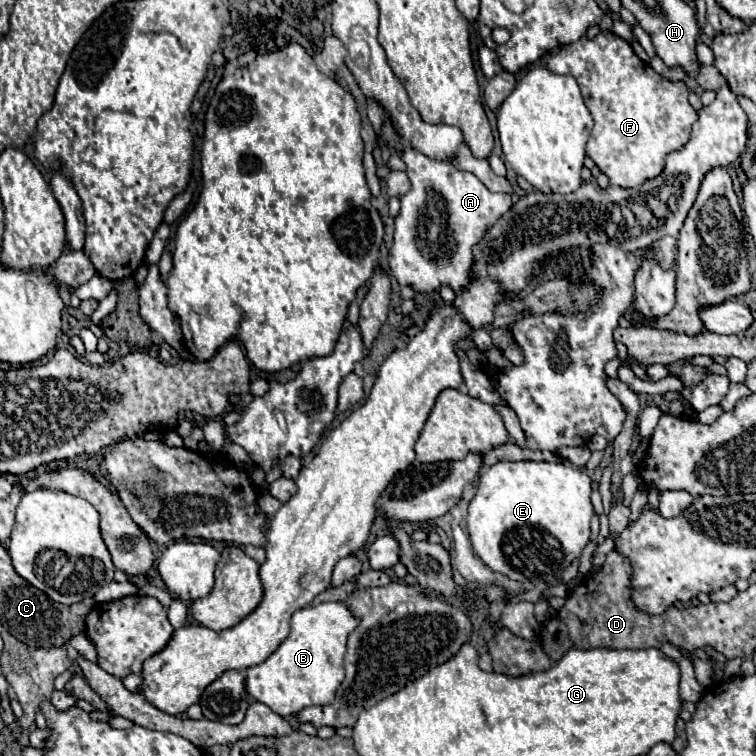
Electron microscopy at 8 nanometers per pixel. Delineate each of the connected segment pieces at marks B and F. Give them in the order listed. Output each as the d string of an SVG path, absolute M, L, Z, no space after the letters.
M324 602L318 606L306 606L292 614L292 630L290 636L278 646L274 654L270 654L262 664L256 664L246 670L246 694L252 696L256 702L270 706L276 714L288 718L298 714L306 706L324 706L332 704L338 686L344 680L344 652L346 652L346 638L358 626L358 620L342 602Z
M598 34L594 40L580 38L578 42L560 46L550 52L550 60L546 64L548 70L556 72L556 68L568 68L568 74L576 78L586 108L594 118L594 130L586 144L586 154L596 162L596 166L610 178L612 186L636 188L644 180L656 178L664 168L664 158L680 150L688 138L690 128L698 120L696 110L688 102L688 86L684 82L670 82L656 74L650 64L642 62L632 46L616 34Z

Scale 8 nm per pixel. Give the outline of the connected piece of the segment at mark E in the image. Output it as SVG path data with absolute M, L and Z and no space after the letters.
M498 462L488 466L480 474L478 492L468 506L468 534L472 546L486 566L516 582L552 582L582 554L582 548L590 540L590 520L594 516L590 492L590 478L576 466L558 462Z

